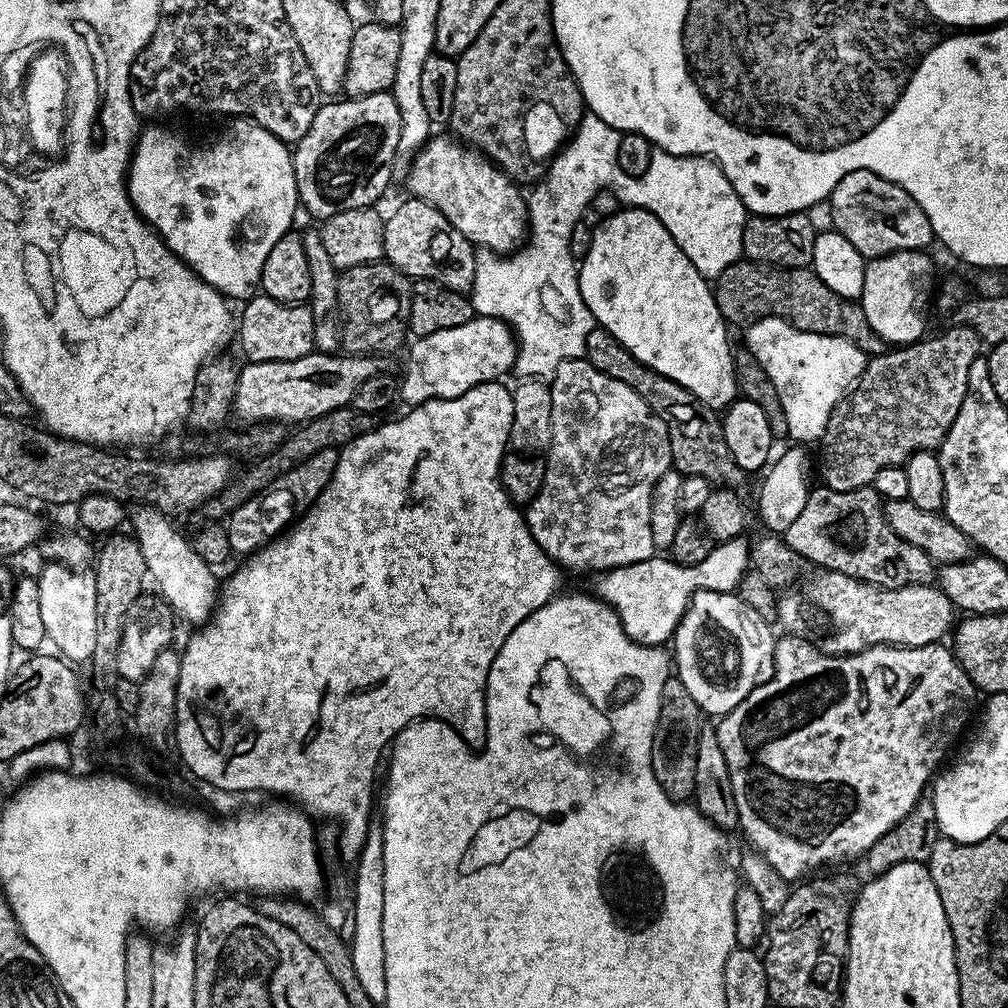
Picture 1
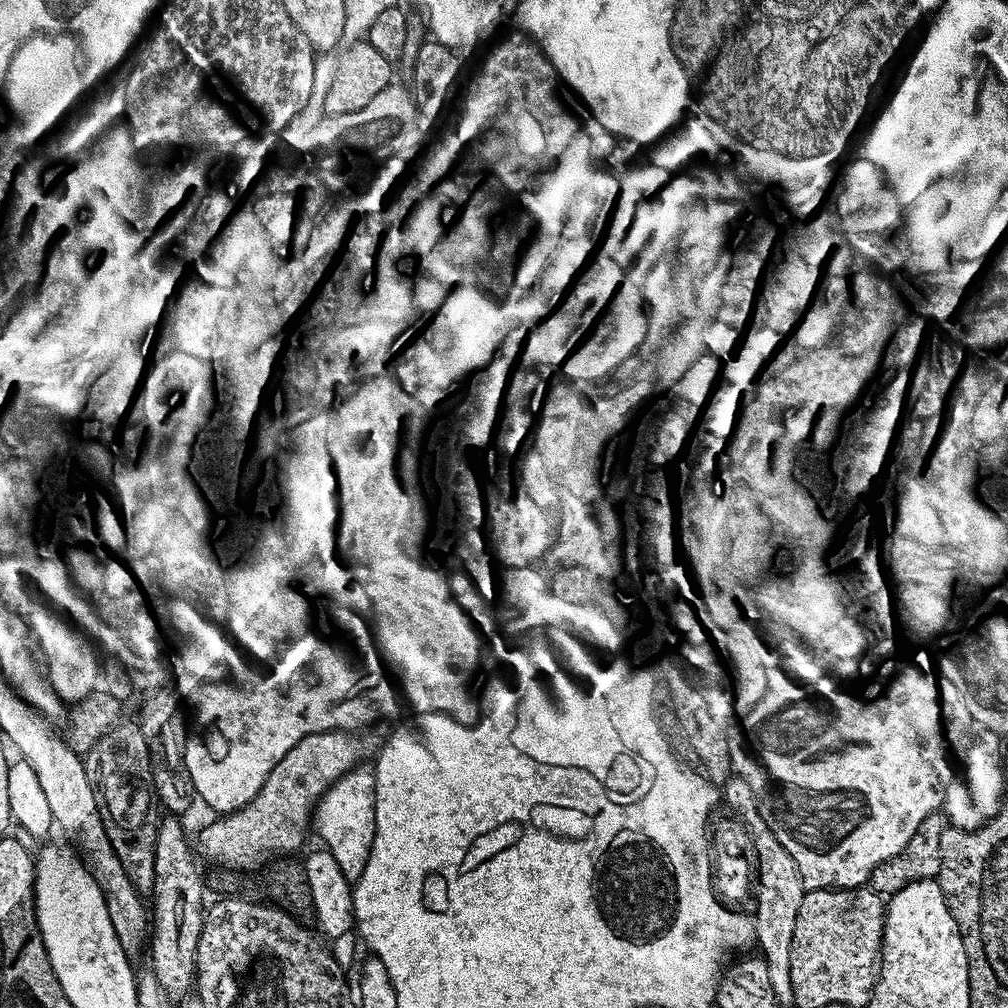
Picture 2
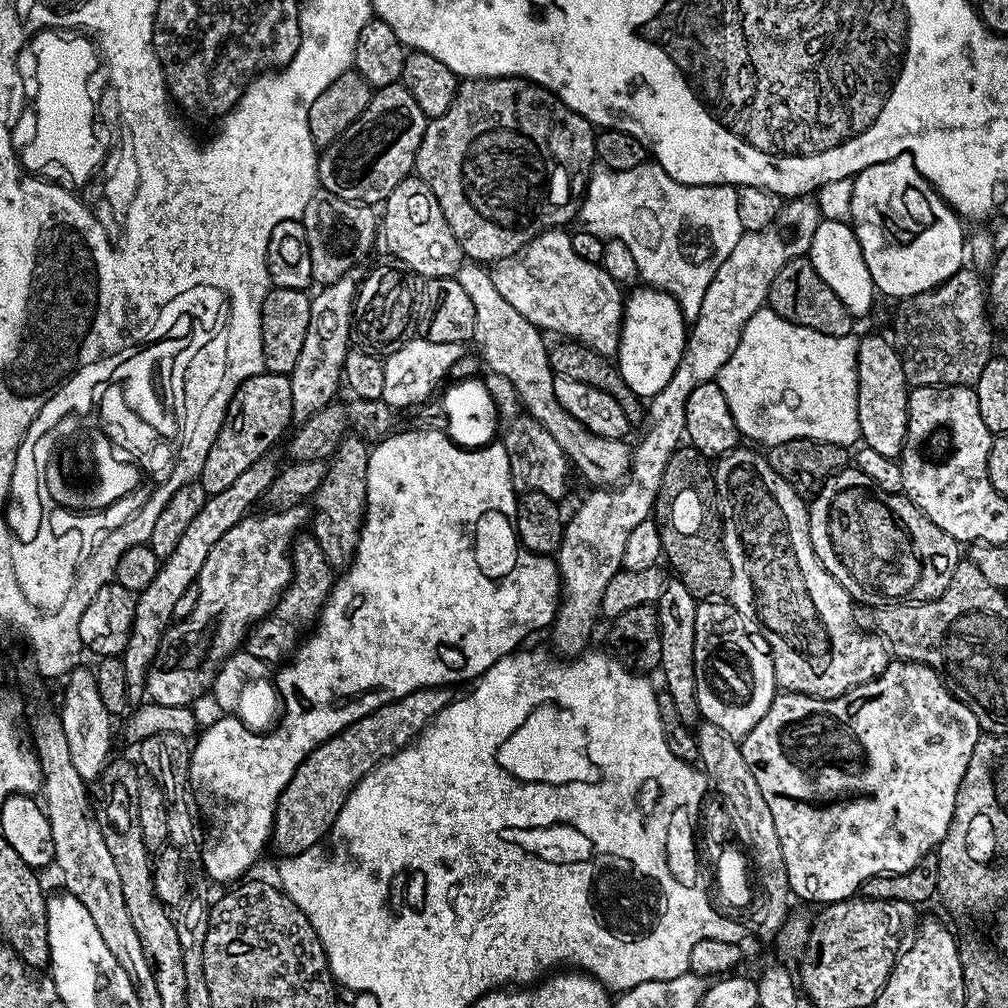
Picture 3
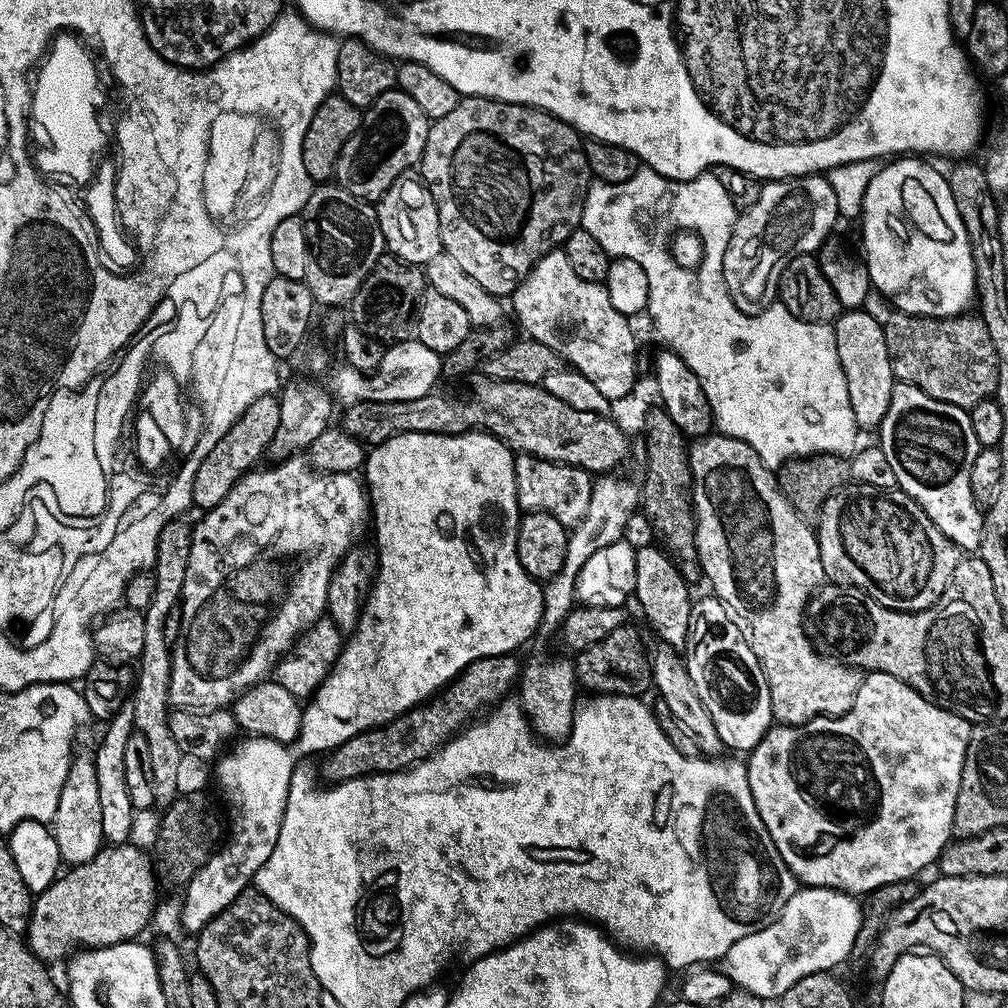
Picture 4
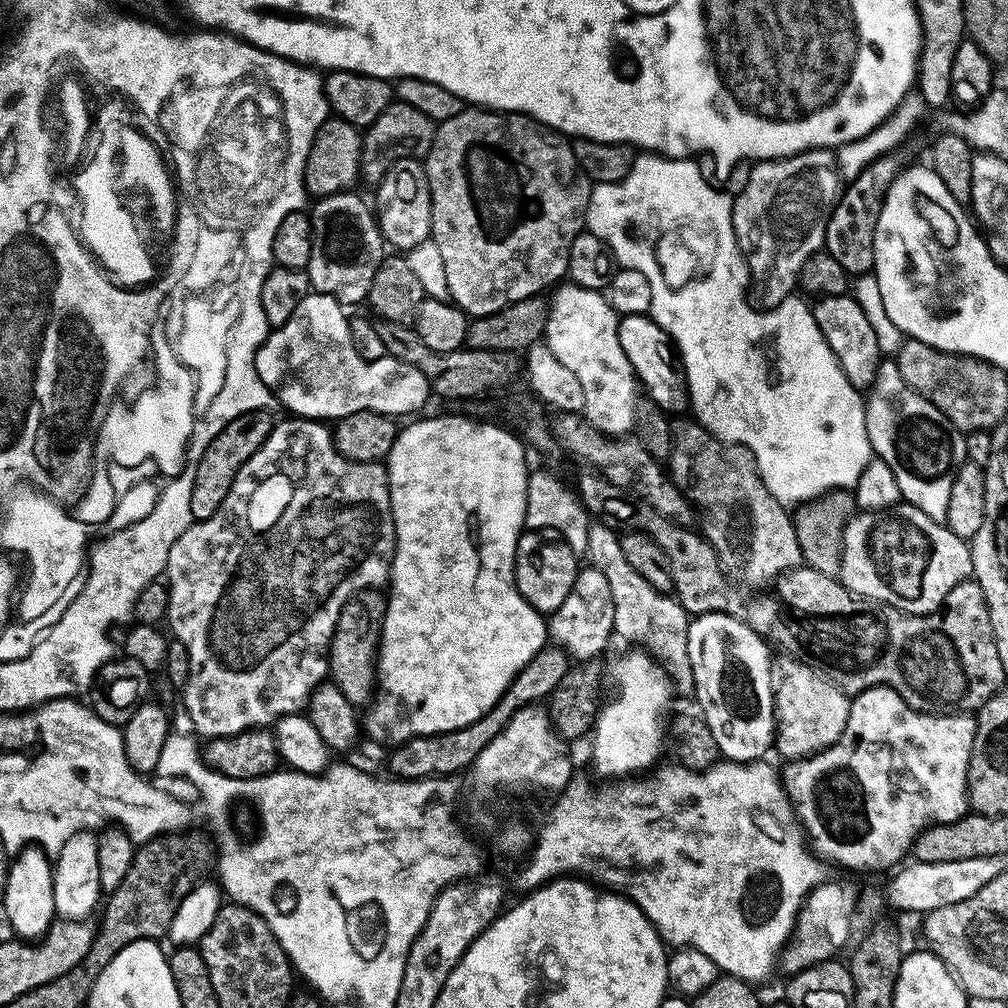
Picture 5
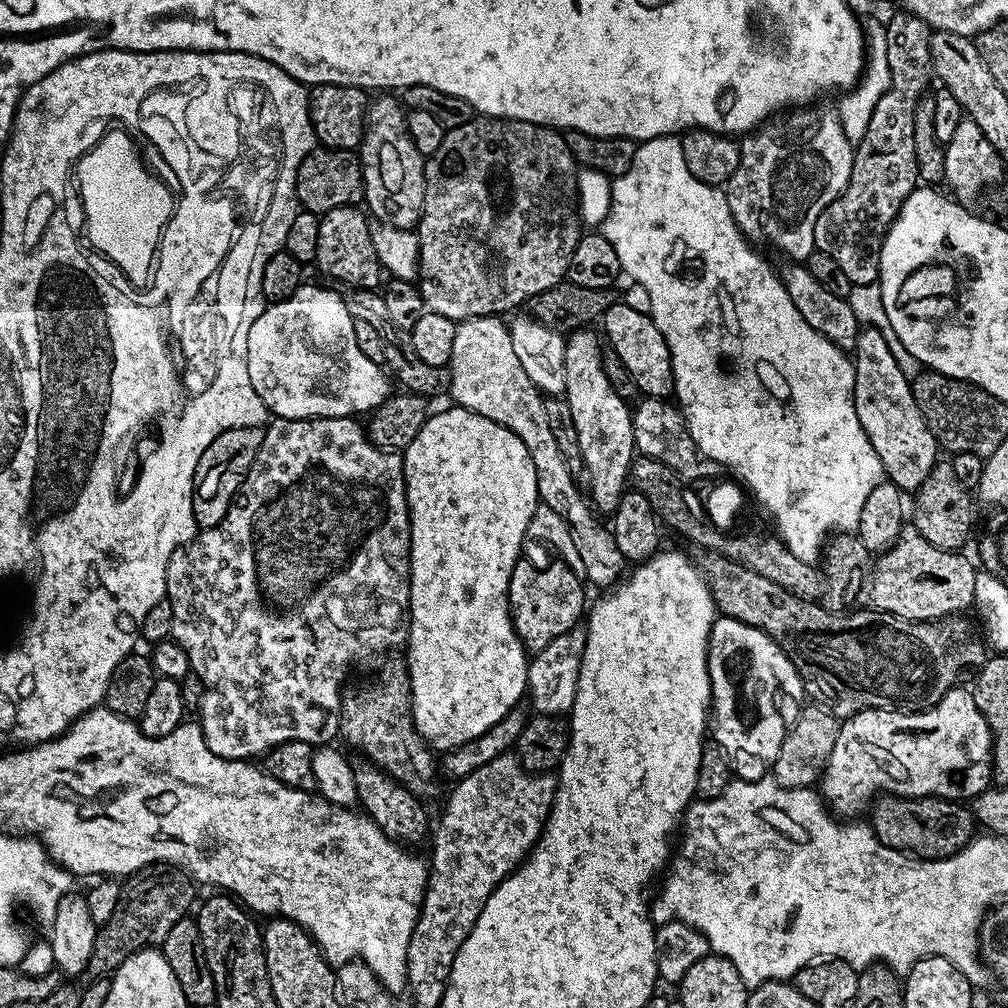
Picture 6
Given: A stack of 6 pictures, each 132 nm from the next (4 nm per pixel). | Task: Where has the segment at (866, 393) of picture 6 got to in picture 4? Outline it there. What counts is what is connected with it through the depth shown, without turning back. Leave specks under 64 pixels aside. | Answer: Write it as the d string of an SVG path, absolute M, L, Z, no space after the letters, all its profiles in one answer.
M897 382L890 398L890 410L886 410L886 418L882 418L878 435L879 448L886 454L887 461L894 470L896 488L914 498L914 502L922 506L930 522L934 522L934 526L938 526L938 530L942 530L942 534L946 534L946 538L950 538L957 548L979 549L984 537L986 516L981 505L977 504L974 490L970 486L974 458L978 458L981 450L974 434L971 411L954 406L950 402L942 402L938 398L930 398L930 394L918 390L918 386L913 384Z

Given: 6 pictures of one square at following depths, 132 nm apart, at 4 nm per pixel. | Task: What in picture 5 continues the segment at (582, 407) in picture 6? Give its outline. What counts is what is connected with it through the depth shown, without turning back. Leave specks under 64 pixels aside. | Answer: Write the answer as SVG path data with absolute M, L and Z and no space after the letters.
M564 282L552 294L552 300L550 296L546 304L546 326L542 340L548 345L550 354L554 354L554 358L558 358L558 362L562 362L566 370L572 371L574 378L582 384L584 419L609 438L631 433L635 422L638 381L630 366L630 358L626 358L622 350L622 342L618 342L621 317L612 309L607 295L595 288Z

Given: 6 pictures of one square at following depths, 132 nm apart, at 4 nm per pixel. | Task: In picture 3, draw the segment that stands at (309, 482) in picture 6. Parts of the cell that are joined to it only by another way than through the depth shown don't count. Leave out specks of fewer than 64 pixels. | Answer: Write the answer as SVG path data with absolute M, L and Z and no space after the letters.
M307 507L267 510L261 516L248 514L231 526L206 555L206 562L198 579L198 602L185 620L173 623L160 643L156 662L148 672L146 696L151 703L162 706L192 706L203 692L207 693L215 682L216 674L225 660L245 643L245 637L257 621L272 612L287 586L292 581L292 550L299 528L305 527L310 512Z

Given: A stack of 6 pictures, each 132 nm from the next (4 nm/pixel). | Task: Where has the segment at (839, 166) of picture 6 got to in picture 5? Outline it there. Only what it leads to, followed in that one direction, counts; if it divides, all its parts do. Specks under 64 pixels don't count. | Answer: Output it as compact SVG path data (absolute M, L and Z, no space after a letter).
M812 148L781 160L762 160L749 167L746 186L732 201L732 228L750 265L755 295L765 296L769 305L793 295L802 266L824 248L826 226L841 191L836 157L827 148Z

